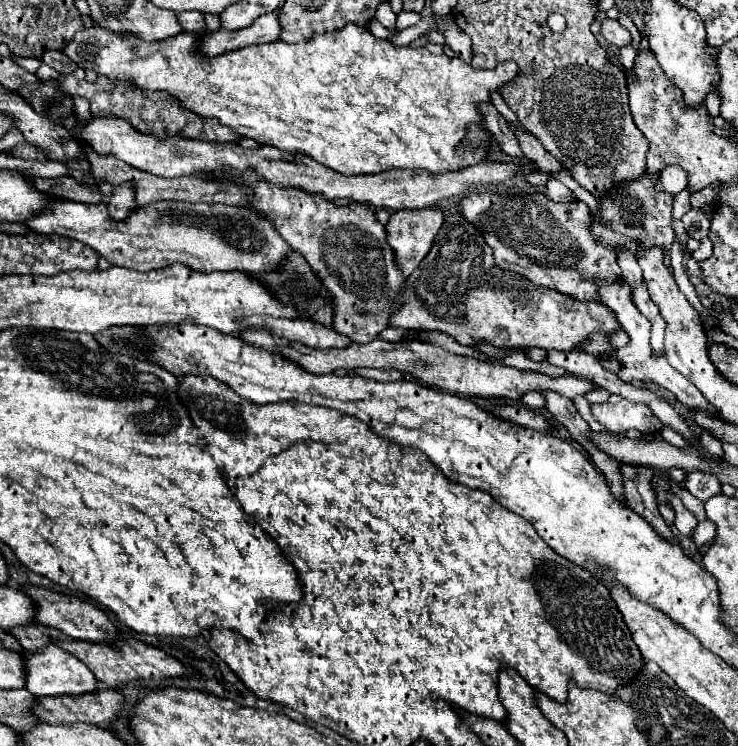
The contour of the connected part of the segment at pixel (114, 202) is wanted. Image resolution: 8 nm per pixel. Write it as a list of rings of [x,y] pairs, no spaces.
[[[128,184],[116,186],[114,194],[112,194],[112,200],[108,204],[110,218],[112,220],[124,220],[134,206],[136,206],[136,202],[134,202],[134,190],[132,190],[132,186],[128,186]]]

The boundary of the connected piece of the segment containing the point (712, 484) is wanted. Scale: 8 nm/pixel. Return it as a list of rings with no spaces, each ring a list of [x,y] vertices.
[[[690,472],[686,480],[686,488],[690,494],[694,494],[698,500],[706,502],[708,498],[720,494],[720,480],[706,472]]]

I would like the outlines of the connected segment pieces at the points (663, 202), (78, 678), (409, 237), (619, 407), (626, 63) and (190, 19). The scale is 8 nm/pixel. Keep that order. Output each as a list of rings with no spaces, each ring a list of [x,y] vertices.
[[[644,172],[636,180],[620,182],[612,190],[598,196],[598,212],[592,212],[592,224],[590,232],[600,238],[602,244],[614,248],[616,252],[632,252],[638,256],[638,250],[646,248],[662,248],[662,252],[668,254],[670,246],[676,242],[676,234],[670,226],[672,222],[672,194],[668,192],[656,192],[658,174]]]
[[[48,644],[38,652],[22,650],[24,656],[24,672],[26,672],[26,690],[34,696],[60,696],[60,694],[80,694],[92,692],[96,688],[94,674],[82,664],[74,654],[66,652],[56,644]]]
[[[434,208],[398,210],[390,216],[390,222],[386,224],[386,242],[404,276],[410,276],[428,254],[442,222],[442,212]]]
[[[620,400],[618,404],[594,404],[592,414],[612,432],[626,432],[630,428],[640,430],[642,434],[660,432],[662,424],[644,408],[644,404],[632,404],[630,400]]]
[[[632,44],[620,48],[620,54],[618,58],[621,64],[624,66],[624,68],[627,69],[626,70],[627,75],[631,76],[633,74],[631,73],[630,70],[634,66],[635,57],[636,57],[636,51],[633,48]]]
[[[182,12],[178,14],[178,20],[184,28],[184,32],[190,32],[190,34],[204,34],[206,32],[206,24],[204,24],[204,14],[200,12]]]

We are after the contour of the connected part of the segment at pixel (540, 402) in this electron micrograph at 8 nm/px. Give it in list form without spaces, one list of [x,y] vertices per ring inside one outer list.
[[[527,392],[520,400],[520,403],[530,409],[539,410],[545,407],[546,401],[540,392]]]

